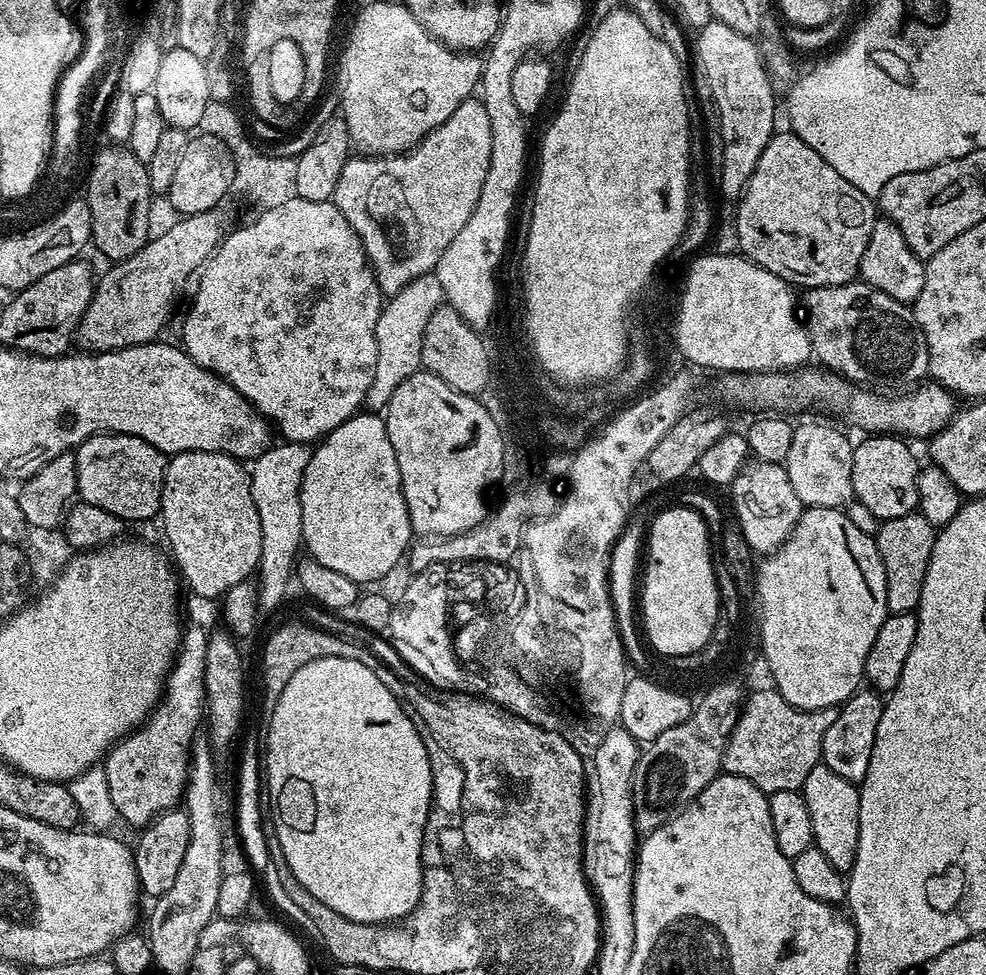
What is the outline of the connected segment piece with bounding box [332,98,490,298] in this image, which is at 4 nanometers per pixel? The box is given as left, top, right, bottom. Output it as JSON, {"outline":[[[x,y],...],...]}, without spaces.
{"outline":[[[469,98],[462,101],[458,110],[454,110],[454,114],[450,114],[450,118],[446,118],[446,122],[439,124],[429,136],[424,137],[411,151],[398,152],[395,156],[356,154],[348,159],[342,174],[338,174],[338,186],[334,190],[332,200],[338,206],[338,210],[342,210],[346,222],[350,222],[354,234],[358,234],[364,252],[368,256],[371,270],[376,275],[376,284],[385,297],[389,298],[395,295],[396,292],[402,290],[420,275],[426,275],[435,269],[436,263],[439,262],[446,250],[446,246],[450,246],[450,242],[454,242],[454,234],[458,234],[458,230],[462,230],[462,226],[466,226],[466,218],[470,218],[470,214],[474,214],[478,194],[482,194],[482,182],[486,182],[486,170],[490,170],[490,118],[486,114],[486,106],[479,98]]]}

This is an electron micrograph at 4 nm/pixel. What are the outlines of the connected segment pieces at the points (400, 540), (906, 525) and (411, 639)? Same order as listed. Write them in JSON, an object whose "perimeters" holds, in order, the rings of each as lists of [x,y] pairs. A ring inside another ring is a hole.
{"perimeters":[[[[361,411],[359,414],[350,417],[346,422],[342,422],[342,426],[338,426],[330,435],[324,437],[312,449],[312,457],[309,465],[306,466],[304,481],[301,482],[301,508],[302,508],[302,530],[303,547],[308,548],[307,555],[318,561],[322,566],[326,566],[326,570],[338,570],[338,574],[346,574],[346,578],[350,578],[358,586],[368,586],[371,580],[380,580],[387,572],[392,572],[396,568],[396,563],[405,559],[406,553],[409,551],[410,545],[414,540],[412,531],[412,523],[410,522],[410,514],[406,506],[406,498],[402,490],[402,482],[400,481],[400,471],[398,470],[398,458],[394,454],[394,446],[390,446],[390,434],[384,425],[383,415],[372,411]]],[[[919,511],[902,514],[902,518],[890,518],[874,532],[878,554],[886,570],[886,606],[889,613],[915,612],[920,607],[922,582],[926,578],[926,566],[934,550],[937,529],[932,527]]],[[[431,564],[426,570],[415,573],[413,580],[404,588],[400,601],[395,601],[390,618],[388,632],[391,639],[401,649],[412,644],[417,651],[424,652],[433,664],[443,664],[451,648],[454,647],[452,636],[448,633],[448,592],[450,593],[450,580],[446,575],[445,565]],[[432,576],[443,576],[440,582],[430,582]]]]}

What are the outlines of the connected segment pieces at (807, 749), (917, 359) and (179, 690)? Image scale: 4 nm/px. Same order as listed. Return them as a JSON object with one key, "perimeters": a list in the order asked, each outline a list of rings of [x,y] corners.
{"perimeters":[[[[753,691],[745,699],[738,722],[728,739],[728,749],[724,751],[723,771],[727,775],[741,776],[754,782],[754,786],[761,788],[765,794],[778,790],[800,792],[806,782],[806,774],[810,774],[815,764],[821,763],[822,738],[826,738],[826,730],[834,726],[834,718],[838,718],[839,713],[839,707],[804,712],[801,708],[790,706],[790,702],[786,702],[786,698],[782,698],[777,691]]],[[[863,282],[809,288],[803,296],[804,312],[808,315],[806,340],[811,355],[816,355],[827,371],[835,372],[861,388],[873,390],[911,390],[929,375],[926,338],[918,326],[915,311],[909,305],[894,302],[890,294],[882,294],[882,290],[874,290],[874,286]]],[[[192,624],[183,629],[182,635],[180,637],[180,649],[176,652],[176,661],[172,664],[172,671],[168,673],[168,678],[164,682],[164,690],[160,698],[159,704],[152,709],[148,714],[147,720],[136,729],[135,732],[129,732],[123,740],[119,740],[116,744],[113,744],[111,748],[108,749],[106,755],[102,760],[102,767],[105,770],[107,777],[107,785],[110,786],[110,799],[114,804],[114,810],[116,811],[117,817],[121,821],[123,819],[128,824],[133,824],[136,830],[143,830],[162,815],[163,812],[168,812],[171,808],[177,807],[183,801],[185,788],[188,782],[188,768],[189,768],[189,755],[192,743],[197,739],[198,733],[196,731],[201,731],[202,721],[206,716],[206,697],[204,691],[206,690],[206,646],[208,645],[209,633],[207,631],[203,632],[198,625]]]]}

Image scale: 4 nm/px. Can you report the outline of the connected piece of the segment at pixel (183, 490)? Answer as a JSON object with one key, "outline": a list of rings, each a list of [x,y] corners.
{"outline":[[[180,452],[165,463],[158,520],[164,523],[167,551],[183,583],[185,580],[189,590],[204,600],[219,601],[243,580],[252,580],[259,566],[262,527],[251,494],[249,473],[241,461],[221,452]]]}

